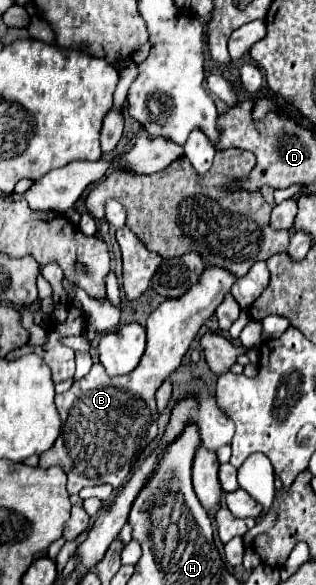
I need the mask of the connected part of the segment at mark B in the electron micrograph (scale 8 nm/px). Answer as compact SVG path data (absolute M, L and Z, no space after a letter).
M204 269L200 281L190 287L188 293L164 301L150 313L146 323L146 351L132 373L108 377L104 367L94 363L84 379L76 381L66 393L56 395L56 407L62 415L62 431L56 443L40 455L40 467L62 467L68 475L70 495L78 495L80 489L90 485L110 483L114 489L124 485L140 453L158 435L158 411L154 403L156 389L180 367L192 339L222 303L234 281L236 279L226 269Z

